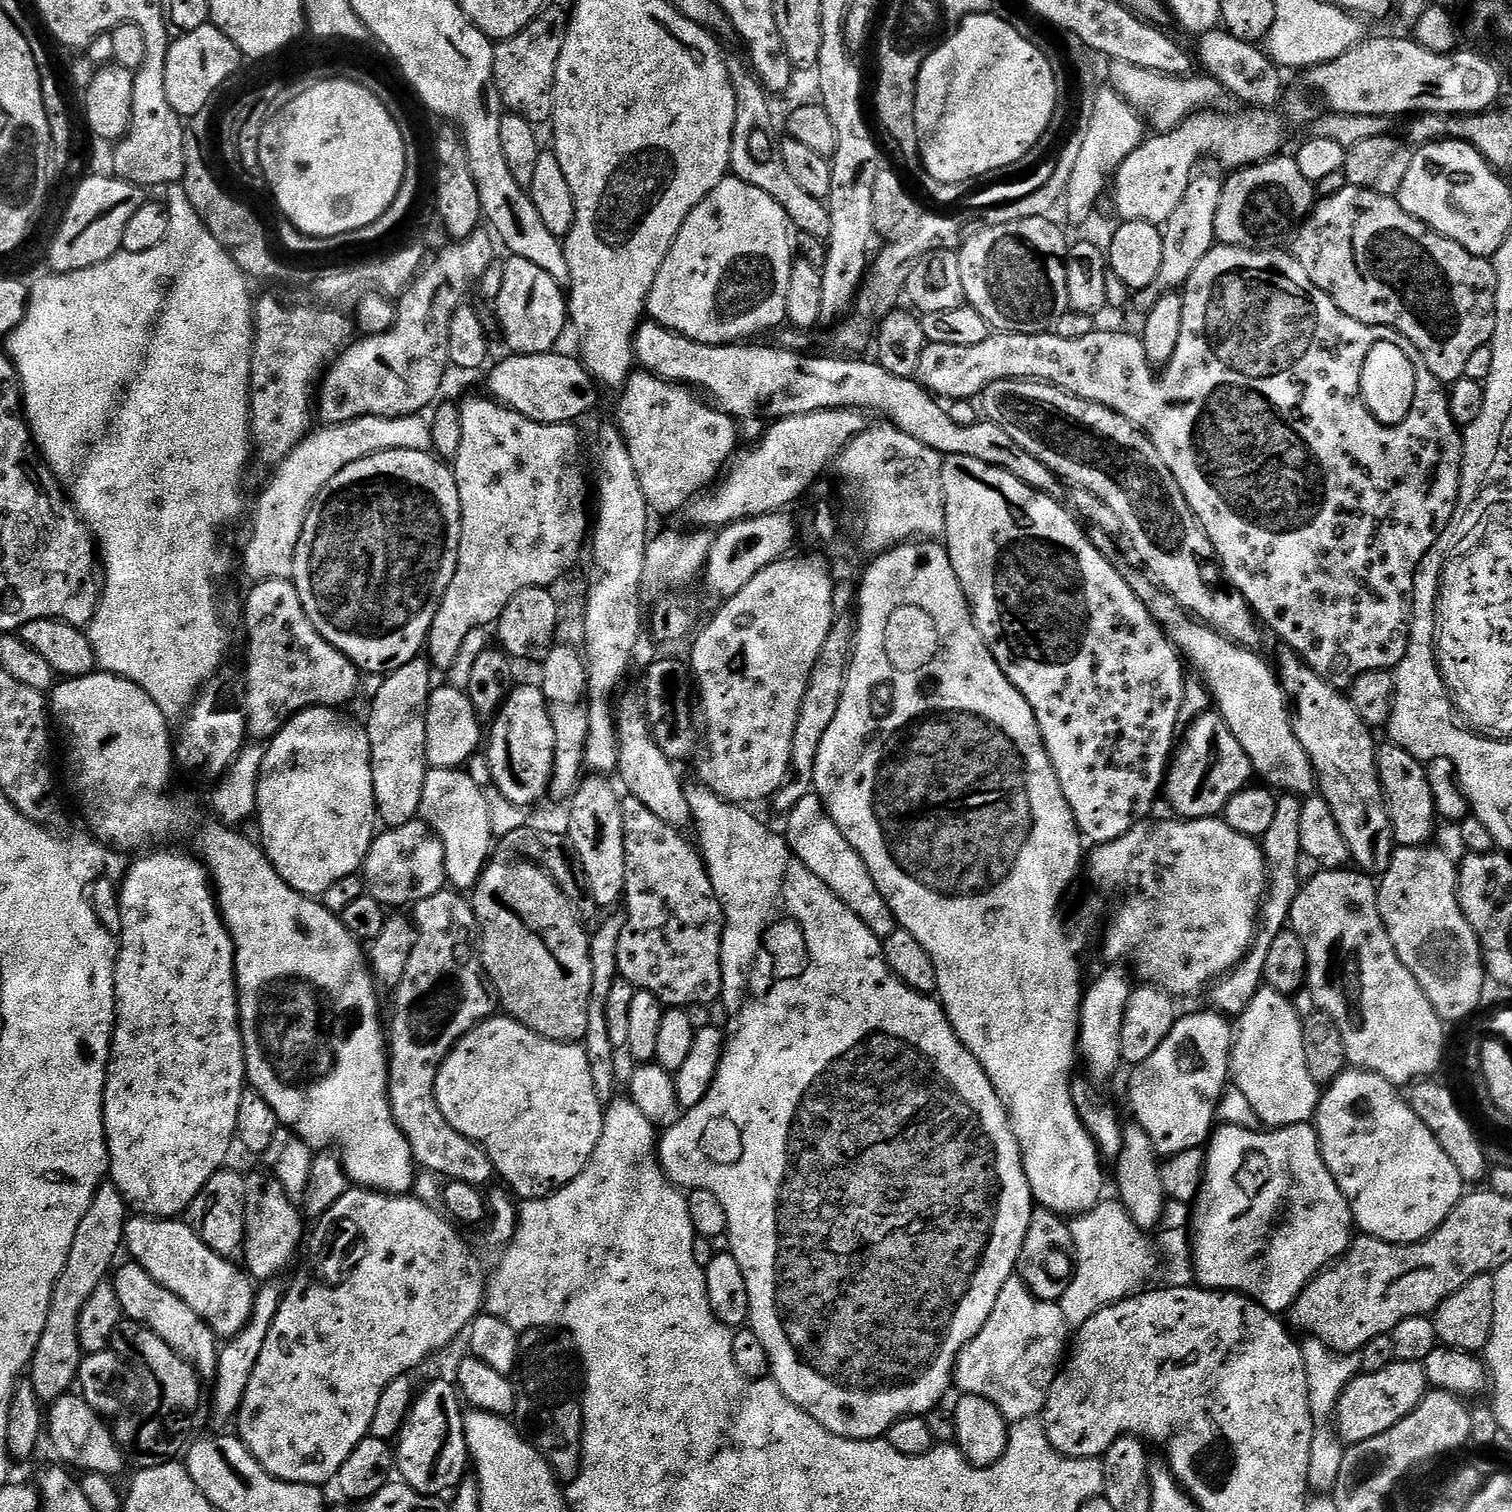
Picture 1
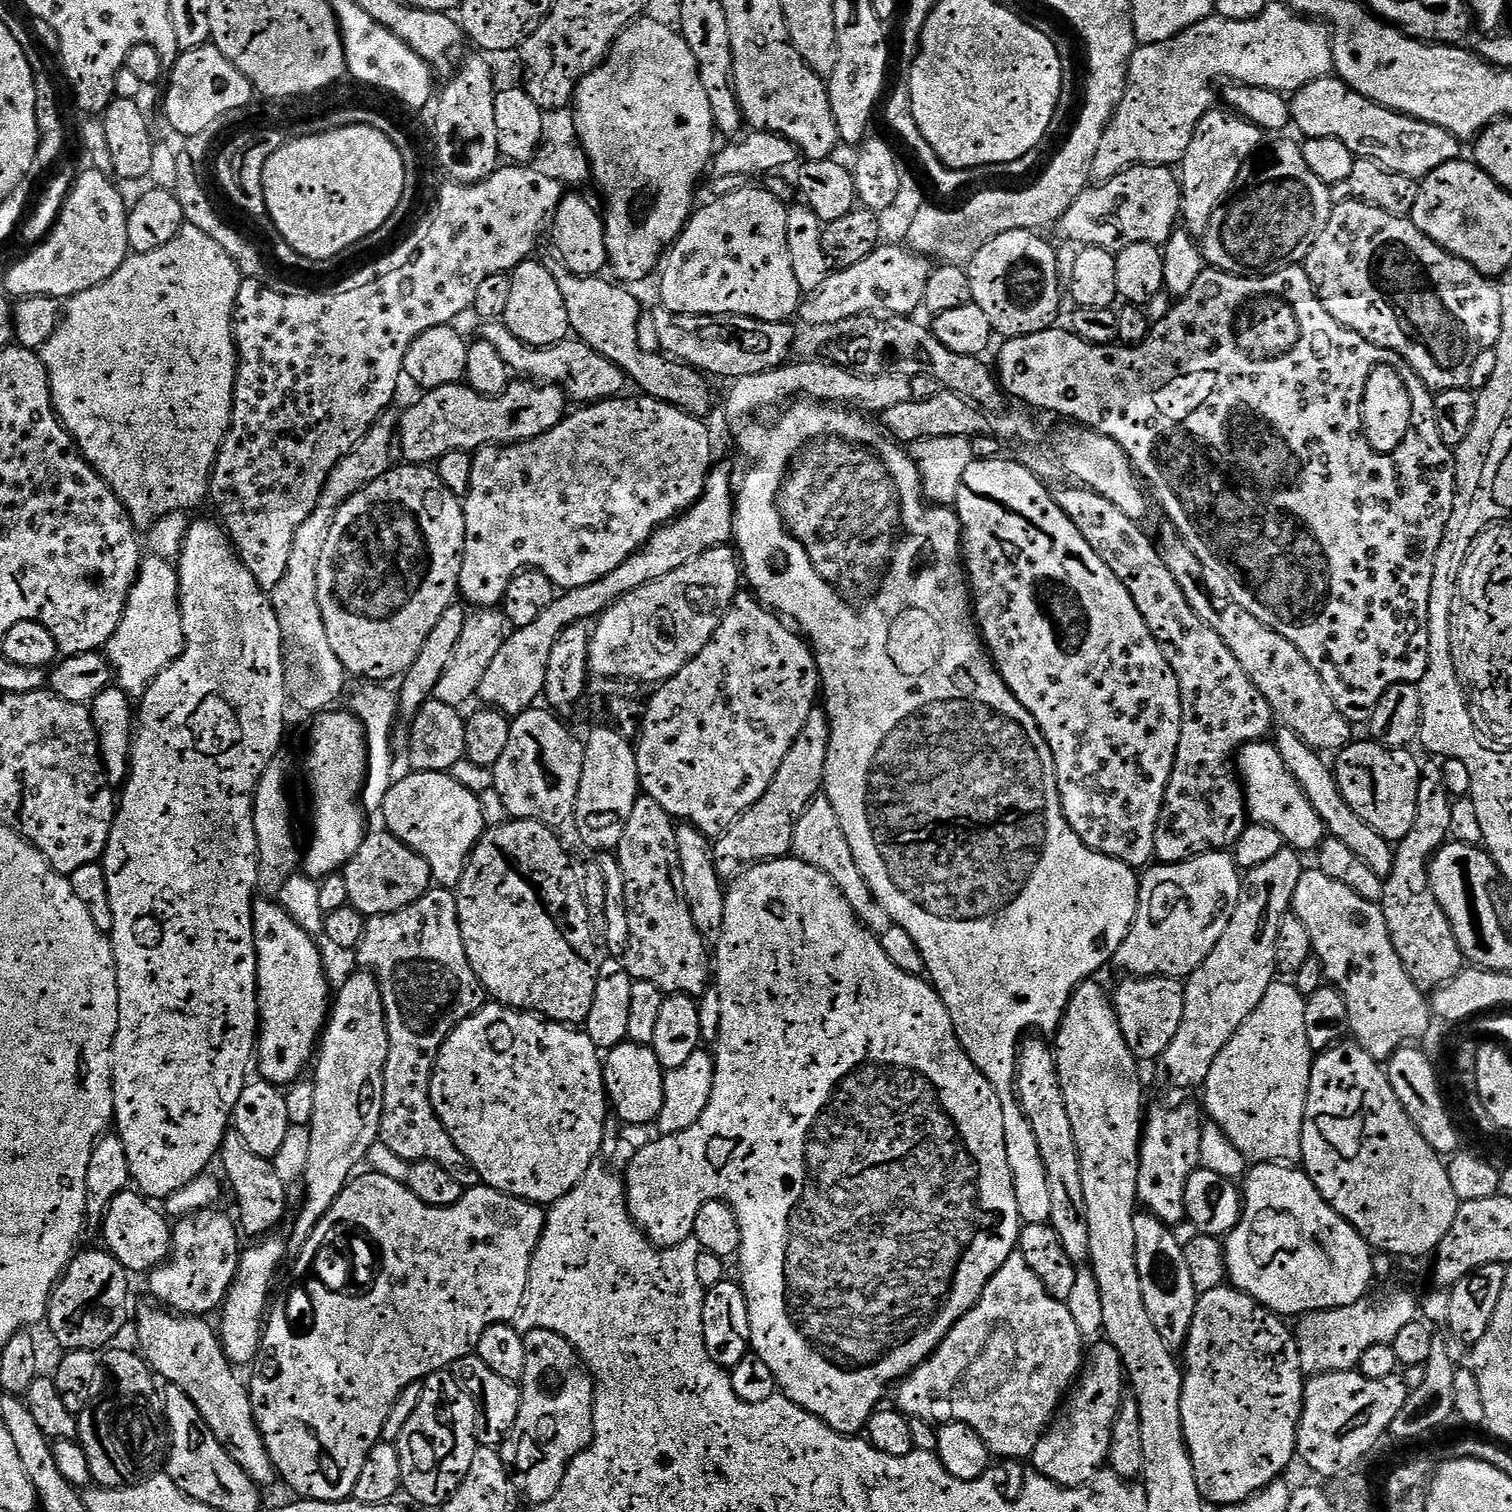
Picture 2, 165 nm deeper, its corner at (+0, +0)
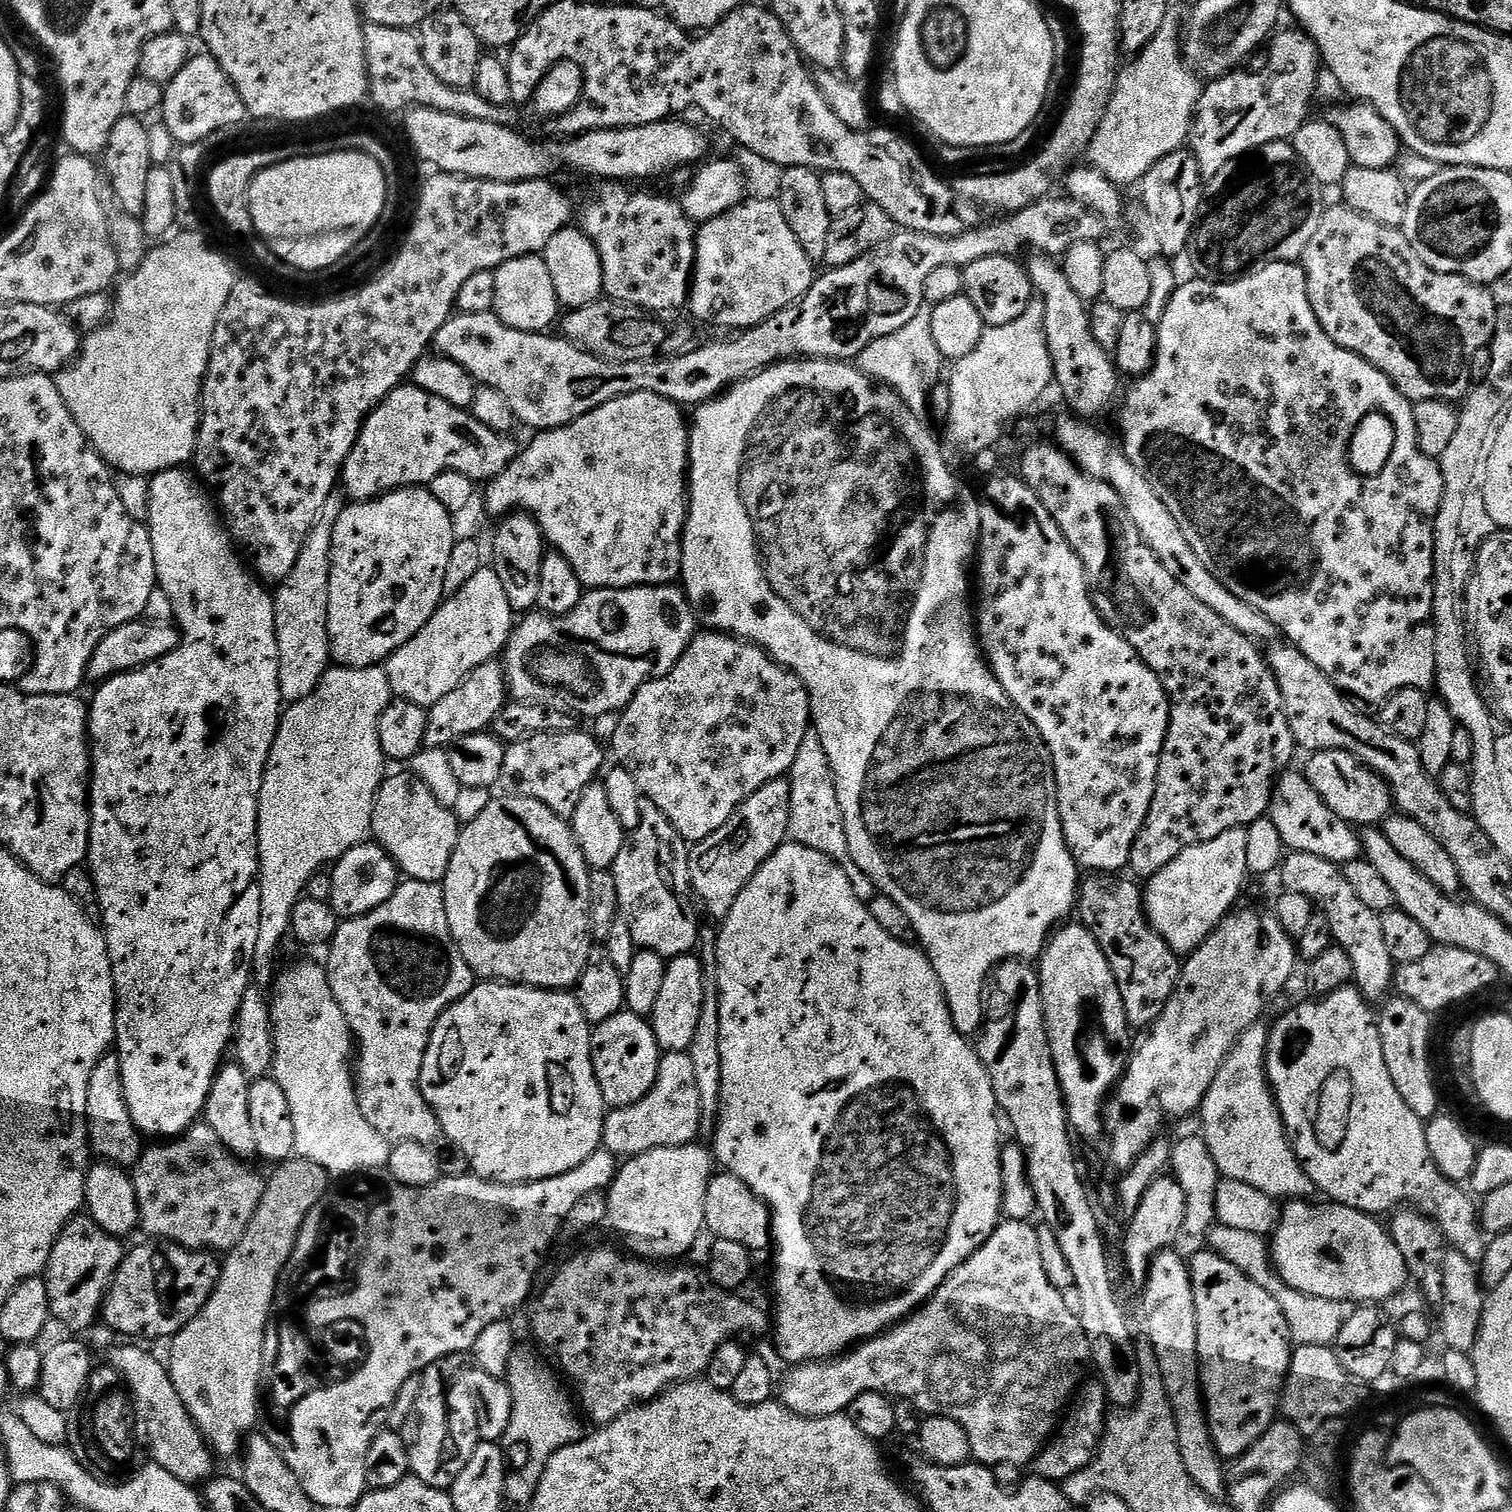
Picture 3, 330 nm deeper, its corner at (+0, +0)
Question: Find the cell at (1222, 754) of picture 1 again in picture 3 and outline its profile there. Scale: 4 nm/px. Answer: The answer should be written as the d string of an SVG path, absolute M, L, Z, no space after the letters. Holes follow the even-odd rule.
M1292 775L1281 776L1276 785L1270 809L1271 819L1275 820L1282 834L1282 842L1289 849L1331 857L1332 852L1338 851L1344 840L1345 825L1336 817L1334 810L1330 810L1326 802L1322 802L1322 798L1318 798L1316 791L1308 785L1307 775Z

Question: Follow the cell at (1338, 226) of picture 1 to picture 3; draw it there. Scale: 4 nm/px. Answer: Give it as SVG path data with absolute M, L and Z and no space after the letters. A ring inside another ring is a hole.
M1329 207L1325 211L1322 222L1318 226L1314 238L1310 238L1302 257L1302 267L1306 274L1306 290L1310 298L1310 306L1318 318L1322 330L1326 330L1326 334L1338 346L1358 354L1366 362L1370 362L1375 368L1382 370L1382 374L1386 374L1386 378L1390 378L1394 382L1396 389L1407 400L1413 402L1418 400L1463 401L1474 384L1474 379L1472 380L1472 359L1483 348L1485 351L1491 345L1492 337L1496 334L1498 314L1496 313L1496 303L1492 297L1491 287L1475 284L1473 280L1467 280L1464 276L1455 276L1454 274L1434 270L1420 257L1418 250L1414 250L1412 241L1406 238L1406 234L1400 228L1391 228L1385 224L1374 222L1350 207L1339 207Z

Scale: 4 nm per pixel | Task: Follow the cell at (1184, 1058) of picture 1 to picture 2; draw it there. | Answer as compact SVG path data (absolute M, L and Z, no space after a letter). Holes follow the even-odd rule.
M1174 1104L1171 1106L1152 1106L1152 1109L1147 1109L1146 1119L1142 1124L1142 1139L1140 1142L1140 1169L1138 1170L1138 1182L1136 1183L1136 1194L1141 1205L1144 1204L1153 1213L1151 1214L1155 1219L1161 1220L1162 1223L1169 1226L1176 1226L1179 1220L1183 1221L1185 1219L1184 1215L1184 1183L1188 1180L1188 1175L1195 1169L1200 1163L1199 1156L1199 1140L1200 1131L1202 1125L1201 1109L1197 1107L1196 1104Z

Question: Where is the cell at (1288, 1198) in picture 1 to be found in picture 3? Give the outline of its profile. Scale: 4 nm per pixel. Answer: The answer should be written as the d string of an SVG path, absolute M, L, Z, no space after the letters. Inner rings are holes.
M1293 1199L1291 1202L1285 1203L1282 1208L1280 1222L1276 1231L1270 1240L1270 1251L1272 1253L1273 1263L1276 1265L1277 1272L1290 1286L1294 1286L1294 1290L1298 1290L1302 1294L1310 1294L1318 1298L1330 1298L1331 1300L1343 1300L1353 1306L1372 1306L1377 1302L1383 1302L1404 1291L1409 1287L1410 1277L1407 1270L1407 1264L1403 1260L1402 1252L1398 1250L1398 1246L1392 1241L1392 1234L1389 1229L1377 1217L1369 1216L1367 1212L1359 1212L1353 1208L1346 1207L1345 1204L1335 1202L1323 1202L1324 1204L1316 1204L1317 1202L1309 1202L1307 1199Z

